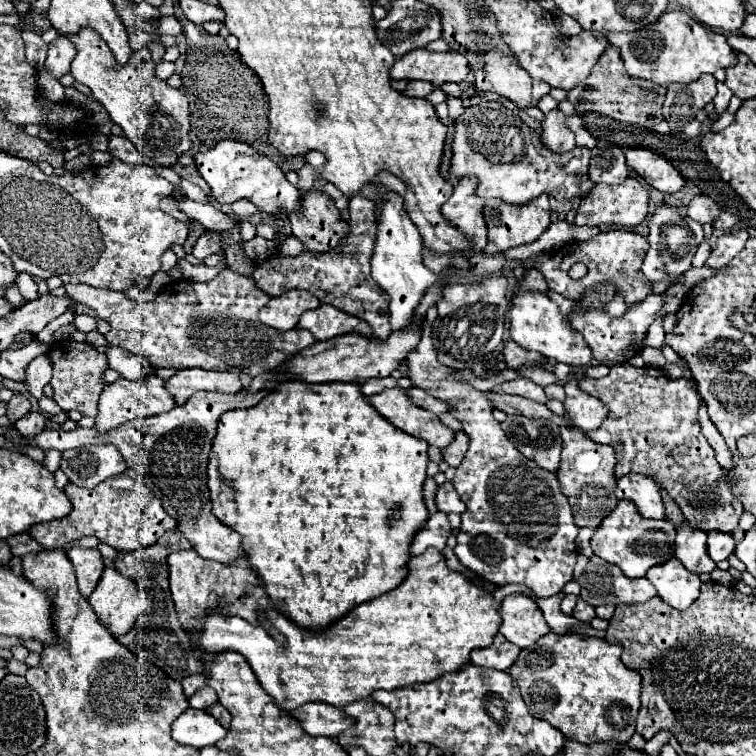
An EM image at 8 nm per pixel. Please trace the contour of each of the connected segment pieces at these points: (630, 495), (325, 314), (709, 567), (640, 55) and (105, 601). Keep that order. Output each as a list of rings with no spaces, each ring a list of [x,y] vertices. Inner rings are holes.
[[[631,473],[631,475],[621,477],[615,487],[615,497],[633,501],[637,507],[637,513],[641,513],[641,517],[647,517],[647,519],[663,519],[665,517],[661,491],[655,485],[655,481],[645,475]]]
[[[319,305],[319,309],[303,313],[297,327],[311,331],[313,337],[319,341],[331,339],[337,335],[347,335],[347,333],[371,335],[371,327],[363,319],[353,317],[331,305]]]
[[[685,521],[681,527],[677,527],[677,539],[675,539],[675,557],[689,569],[691,573],[703,575],[711,573],[715,569],[715,561],[707,555],[705,549],[707,533],[699,529],[691,529]]]
[[[669,11],[649,27],[633,33],[609,33],[609,43],[619,47],[625,69],[631,77],[649,79],[663,87],[669,83],[691,83],[703,73],[715,73],[737,63],[737,53],[727,45],[725,35],[711,31],[707,25],[695,21],[687,11]]]
[[[111,567],[103,571],[87,601],[113,637],[125,635],[149,607],[149,599],[137,589],[135,581],[129,581]]]

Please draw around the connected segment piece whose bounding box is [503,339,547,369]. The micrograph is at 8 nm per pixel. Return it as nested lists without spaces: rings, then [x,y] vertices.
[[[507,339],[505,341],[505,349],[503,349],[503,355],[505,355],[505,363],[507,367],[515,369],[515,367],[521,367],[521,365],[537,365],[541,361],[547,361],[545,357],[541,357],[539,353],[533,353],[533,351],[527,351],[523,347],[519,347],[515,341]]]

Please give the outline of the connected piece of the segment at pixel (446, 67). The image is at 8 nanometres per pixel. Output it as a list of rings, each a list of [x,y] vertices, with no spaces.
[[[415,49],[405,57],[399,57],[391,69],[391,77],[401,81],[429,81],[435,87],[443,83],[463,83],[467,81],[469,67],[467,59],[461,53],[445,51],[445,53],[431,53],[427,49]]]

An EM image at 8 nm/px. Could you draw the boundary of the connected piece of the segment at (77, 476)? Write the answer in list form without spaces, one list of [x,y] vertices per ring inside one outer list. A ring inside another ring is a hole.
[[[113,445],[77,447],[61,453],[59,469],[67,475],[69,483],[93,489],[101,481],[121,475],[127,469],[125,459]]]

